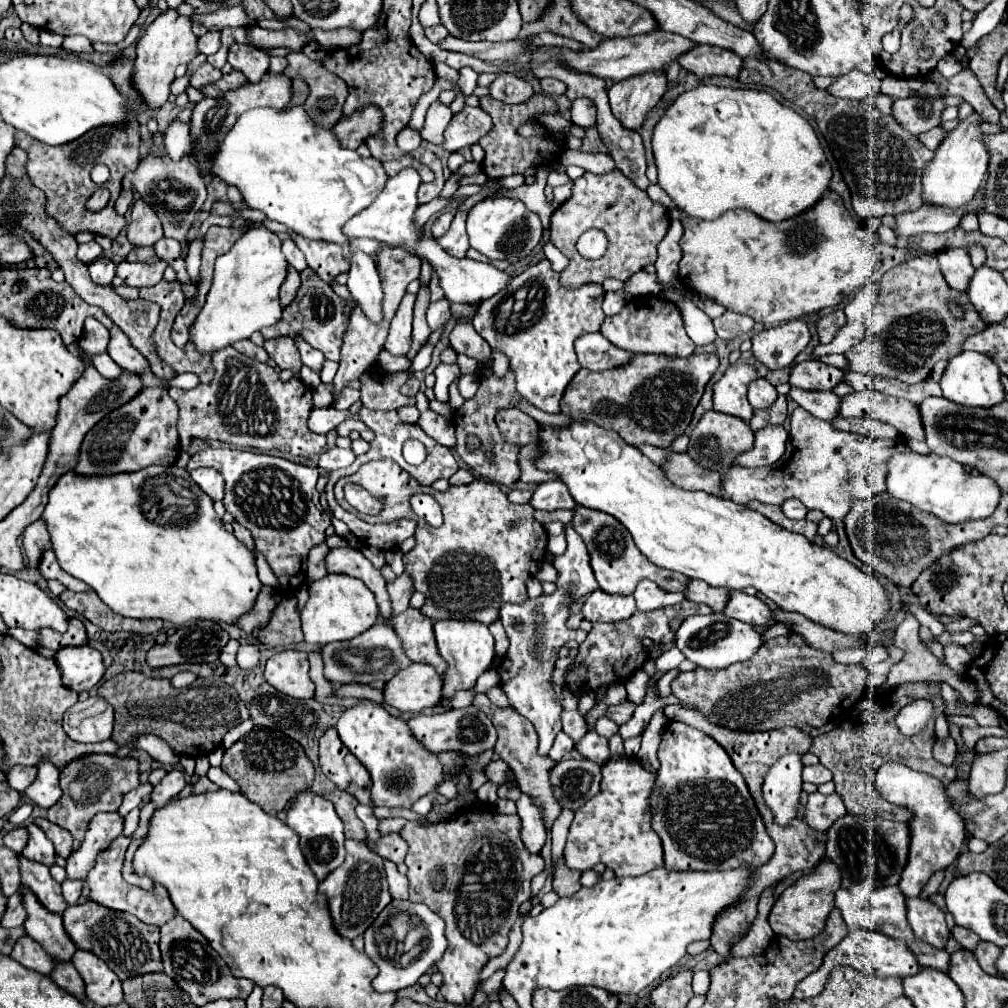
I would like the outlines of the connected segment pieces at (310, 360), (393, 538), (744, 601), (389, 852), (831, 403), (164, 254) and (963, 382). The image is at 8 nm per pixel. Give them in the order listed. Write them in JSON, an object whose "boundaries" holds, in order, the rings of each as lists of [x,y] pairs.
{"boundaries":[[[[295,340],[295,344],[297,344],[297,348],[299,348],[299,352],[301,352],[301,360],[303,360],[303,364],[307,366],[307,368],[311,368],[313,372],[321,372],[321,368],[323,368],[323,354],[319,352],[319,350],[315,350],[315,348],[311,348],[307,342],[303,342],[303,340]]],[[[319,468],[319,474],[321,476],[329,476],[329,482],[325,486],[325,492],[327,492],[327,502],[329,502],[329,508],[333,512],[335,518],[343,520],[349,530],[365,544],[369,546],[375,546],[379,550],[393,550],[393,548],[399,548],[401,542],[409,536],[413,536],[415,532],[415,522],[413,520],[395,520],[391,524],[367,524],[363,522],[361,518],[357,518],[355,514],[349,514],[345,512],[337,502],[335,502],[335,496],[333,496],[333,486],[335,482],[341,478],[341,476],[349,476],[351,470],[349,468],[341,468],[341,470],[335,470],[335,472],[329,472],[329,470],[323,470]]],[[[729,590],[729,600],[725,604],[725,616],[751,622],[753,626],[771,624],[771,610],[757,596],[749,596],[741,590]]],[[[397,832],[383,836],[383,838],[377,840],[375,844],[369,844],[369,848],[371,848],[373,852],[377,852],[379,856],[393,860],[395,864],[401,864],[401,862],[405,860],[405,856],[407,856],[407,850],[409,850],[407,844],[405,844],[405,840],[403,840],[401,834],[397,834]]],[[[791,386],[791,392],[789,396],[801,406],[805,408],[807,412],[811,412],[813,416],[821,418],[821,420],[831,420],[837,416],[839,412],[839,396],[835,396],[833,392],[805,392],[803,388],[793,388]]],[[[161,238],[157,244],[153,244],[153,248],[155,248],[155,252],[157,252],[159,258],[165,258],[175,268],[179,282],[189,282],[189,284],[193,282],[187,276],[185,266],[179,262],[179,258],[175,258],[175,254],[179,254],[179,242],[177,240],[173,240],[173,238]]],[[[961,352],[949,358],[947,368],[941,376],[941,390],[943,396],[955,404],[989,408],[1005,398],[1005,390],[999,382],[999,376],[999,368],[997,364],[993,364],[993,360],[989,360],[989,356],[981,356],[979,352]]]]}

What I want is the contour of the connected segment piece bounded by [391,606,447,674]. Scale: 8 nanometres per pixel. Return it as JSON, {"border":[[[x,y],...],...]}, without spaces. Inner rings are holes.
{"border":[[[409,606],[403,614],[399,614],[391,620],[391,626],[397,632],[399,640],[403,642],[405,654],[413,662],[427,662],[439,674],[445,672],[447,664],[437,650],[435,634],[433,634],[433,622],[427,616],[423,616],[421,610]]]}

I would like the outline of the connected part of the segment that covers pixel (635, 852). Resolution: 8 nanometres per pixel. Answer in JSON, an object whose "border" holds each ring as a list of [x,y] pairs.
{"border":[[[623,756],[619,760],[607,760],[603,764],[601,792],[575,812],[575,818],[569,826],[569,836],[567,836],[565,854],[563,854],[565,866],[571,870],[585,872],[585,870],[591,870],[597,862],[603,862],[609,870],[615,872],[617,878],[641,876],[649,870],[661,868],[663,866],[663,848],[661,848],[659,836],[651,828],[651,812],[649,812],[649,804],[647,804],[647,796],[653,790],[653,782],[655,782],[655,774],[643,770],[643,766],[639,764],[637,758]]]}

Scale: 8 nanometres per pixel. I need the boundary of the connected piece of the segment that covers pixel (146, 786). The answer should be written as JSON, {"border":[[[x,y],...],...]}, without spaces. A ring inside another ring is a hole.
{"border":[[[143,782],[139,788],[135,788],[133,792],[129,792],[129,794],[123,798],[123,804],[119,806],[119,814],[121,814],[121,816],[127,816],[133,808],[141,806],[143,800],[147,800],[147,796],[151,794],[151,790],[153,790],[153,786],[151,786],[149,782]]]}

